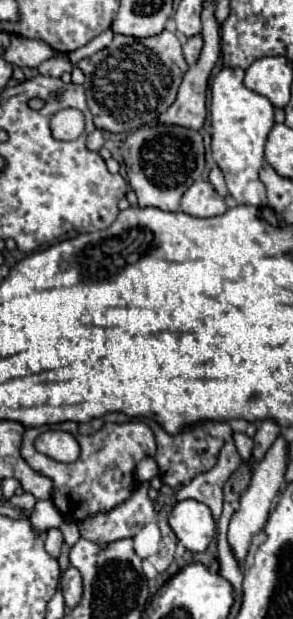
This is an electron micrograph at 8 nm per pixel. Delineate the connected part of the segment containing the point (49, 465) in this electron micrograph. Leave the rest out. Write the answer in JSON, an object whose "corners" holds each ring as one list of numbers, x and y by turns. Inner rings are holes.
{"corners":[[60,423,60,425,50,425,50,427,36,427,36,429,26,429,24,439,22,439,22,457,24,461,40,475,52,479,54,487,52,487,52,501,56,505,56,509,66,515,66,521,82,521,88,517,94,517,98,513,108,513,110,509,114,509,116,505,124,503,126,499,130,499,130,495,136,491,134,489,134,469,136,463,144,457,152,457,156,453,156,441,154,435,150,431,150,427,146,423,104,423,104,427,92,435,80,435,76,433,76,425,74,423],[46,429,62,429,68,431,76,437,78,445,80,445,80,457,74,463,60,463,54,461,42,453,38,453,34,449,34,439,40,435,40,431],[62,497,66,497,68,501,62,503]]}

